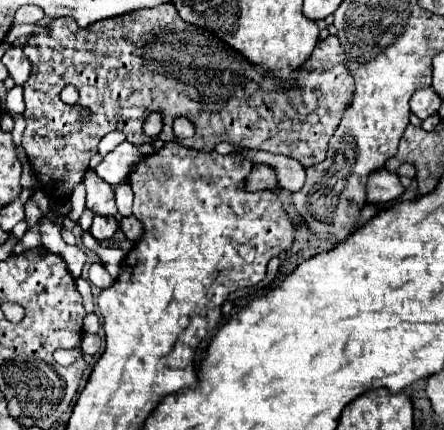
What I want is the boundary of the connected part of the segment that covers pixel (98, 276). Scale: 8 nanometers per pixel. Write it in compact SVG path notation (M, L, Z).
M92 263L90 265L90 277L88 277L88 281L92 283L92 285L96 285L96 287L100 287L100 289L106 289L106 287L110 287L112 283L114 283L114 279L110 277L110 273L104 269L104 265L102 263Z

